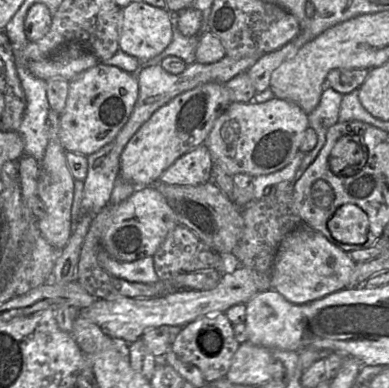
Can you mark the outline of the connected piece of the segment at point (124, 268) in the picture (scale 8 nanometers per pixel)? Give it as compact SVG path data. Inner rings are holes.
M101 249L98 253L98 262L109 274L129 282L154 284L160 280L155 272L154 259L151 256L124 262L116 260Z

